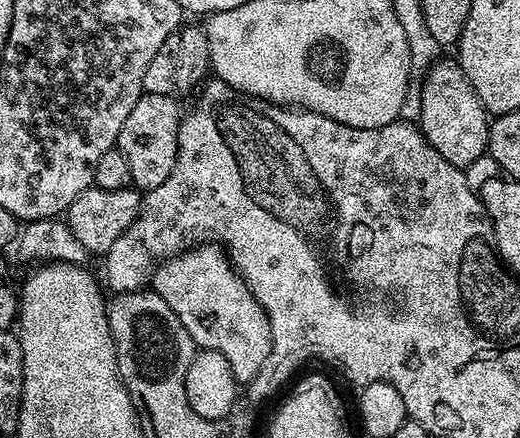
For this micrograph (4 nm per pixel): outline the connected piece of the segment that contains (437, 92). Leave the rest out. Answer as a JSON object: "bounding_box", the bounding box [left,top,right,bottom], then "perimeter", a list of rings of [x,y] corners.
{"bounding_box":[418,57,490,168],"perimeter":[[[441,57],[426,71],[423,78],[424,82],[420,86],[422,112],[418,125],[424,133],[424,139],[440,153],[442,160],[461,168],[469,168],[480,157],[485,157],[490,125],[488,111],[484,109],[482,100],[474,92],[455,57]]]}

